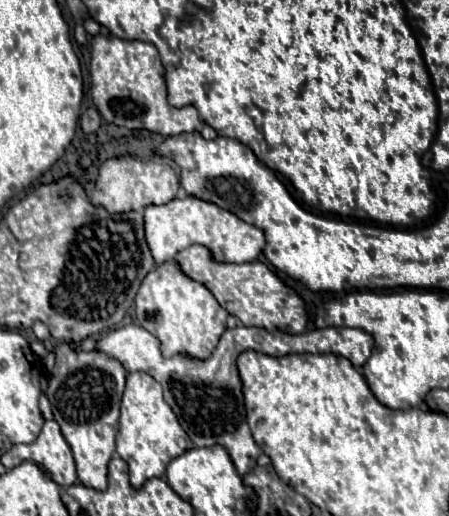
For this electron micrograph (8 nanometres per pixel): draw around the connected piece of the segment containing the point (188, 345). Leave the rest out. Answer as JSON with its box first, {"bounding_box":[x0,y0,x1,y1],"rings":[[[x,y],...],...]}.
{"bounding_box":[135,263,227,359],"rings":[[[163,263],[153,271],[149,271],[139,287],[135,301],[137,301],[135,315],[139,325],[159,339],[161,351],[167,357],[185,353],[185,355],[191,355],[191,359],[207,359],[207,355],[215,351],[215,343],[219,343],[219,335],[223,335],[223,331],[227,329],[227,311],[215,301],[215,297],[209,293],[205,285],[183,275],[183,271],[175,263]]]}

